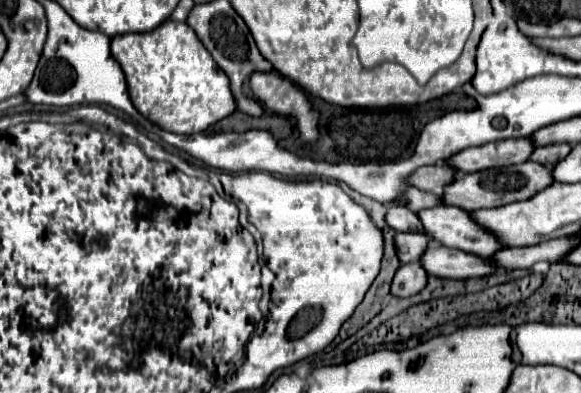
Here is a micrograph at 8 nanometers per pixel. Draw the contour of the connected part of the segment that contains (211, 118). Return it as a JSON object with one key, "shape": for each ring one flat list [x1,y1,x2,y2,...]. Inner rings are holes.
{"shape":[[167,19,149,33,113,37,111,55,125,73,135,109,165,131,179,135,201,133,235,111,229,79,185,23]]}

